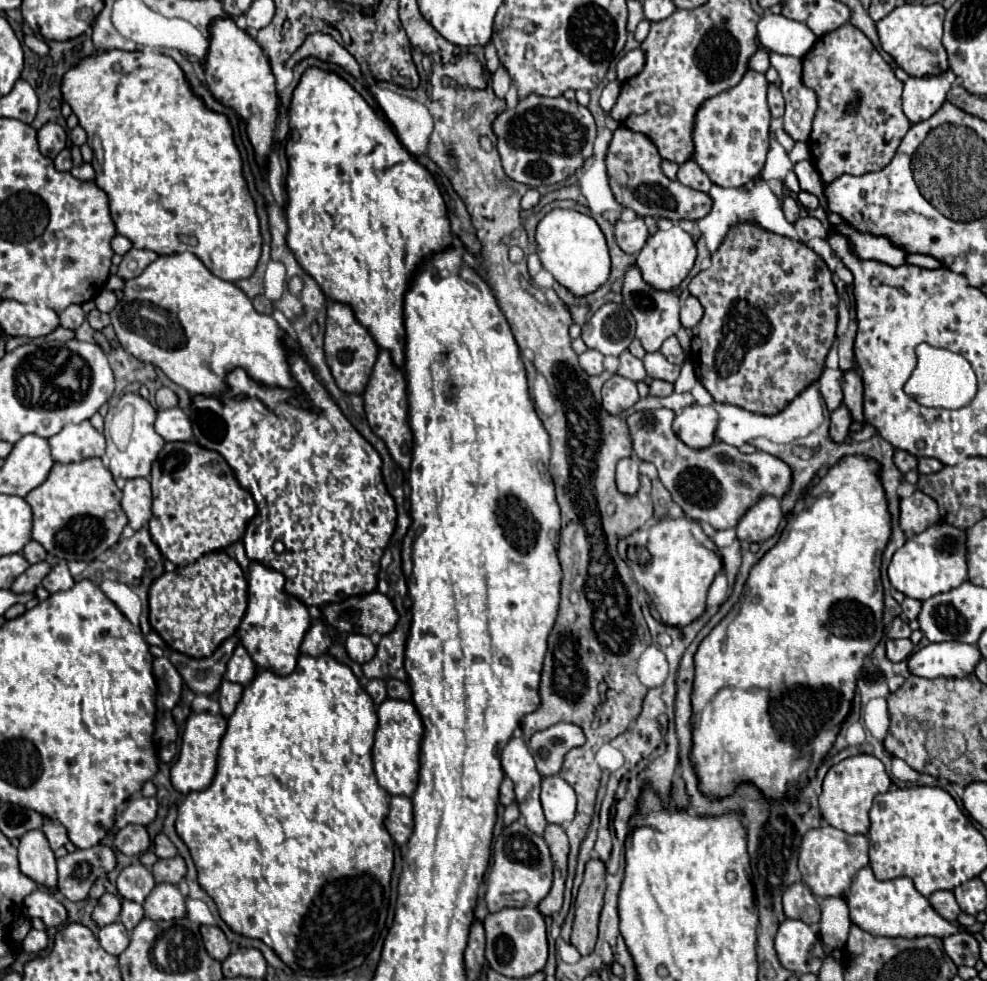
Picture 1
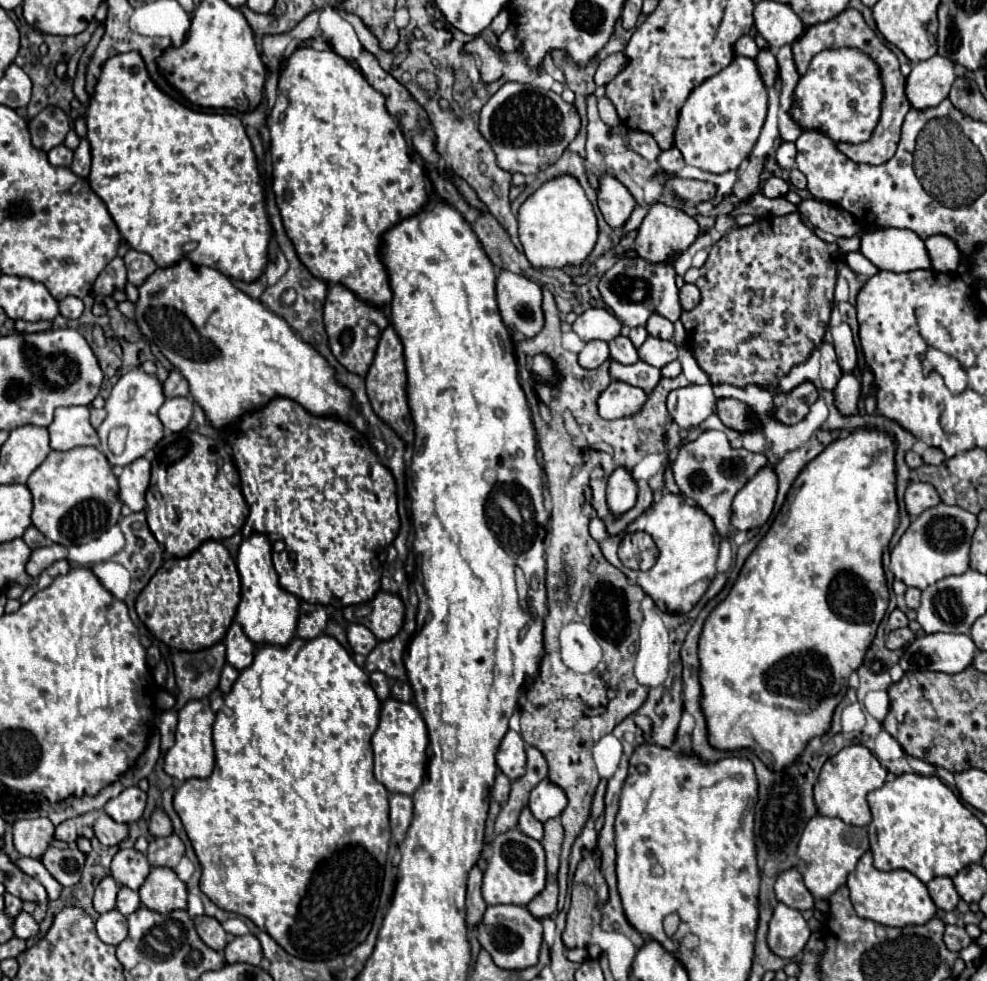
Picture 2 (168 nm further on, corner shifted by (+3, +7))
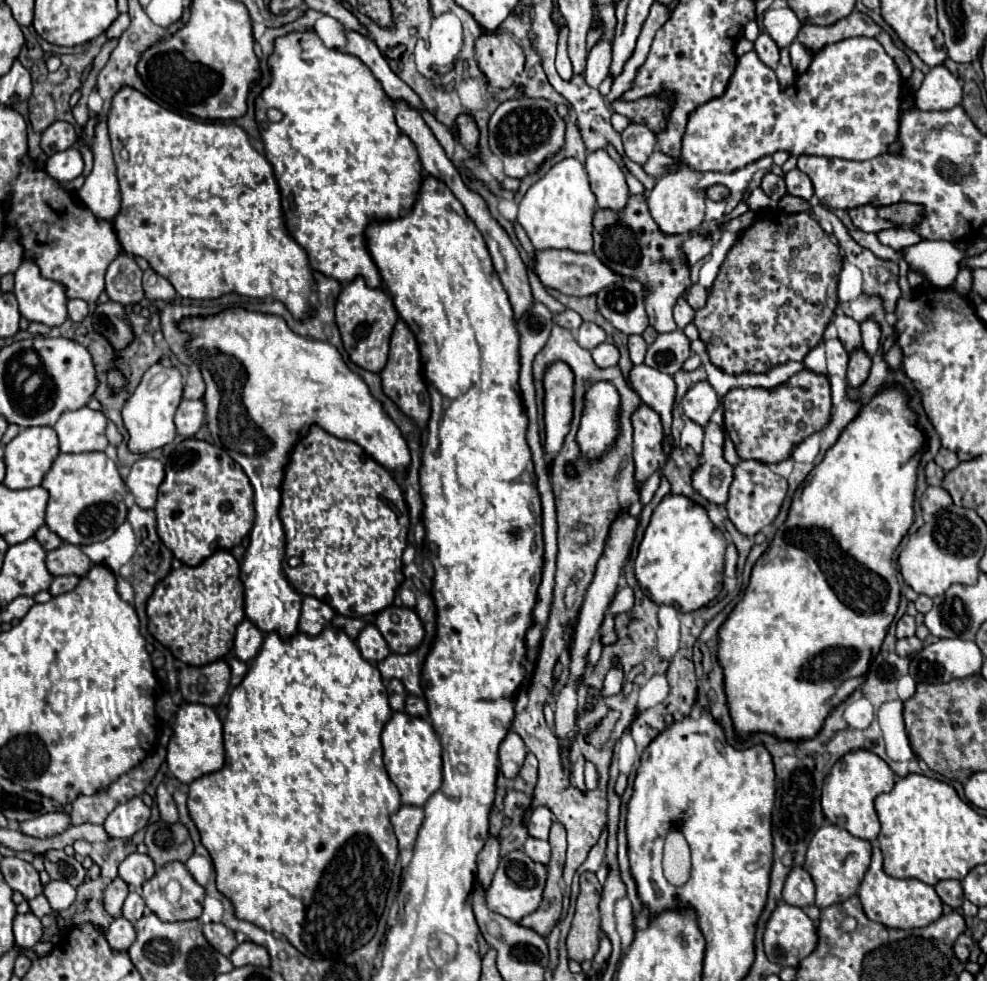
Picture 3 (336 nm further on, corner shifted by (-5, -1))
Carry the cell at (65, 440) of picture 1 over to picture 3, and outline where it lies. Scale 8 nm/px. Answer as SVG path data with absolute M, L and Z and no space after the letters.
M90 407L66 411L54 425L60 439L60 451L62 453L104 451L108 445L108 439L104 435L106 425L108 419L102 411L94 411Z

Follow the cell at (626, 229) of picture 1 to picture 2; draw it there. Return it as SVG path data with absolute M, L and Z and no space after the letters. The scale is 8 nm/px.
M602 175L598 191L598 207L612 229L622 229L630 219L636 201L620 181L616 181L612 175Z

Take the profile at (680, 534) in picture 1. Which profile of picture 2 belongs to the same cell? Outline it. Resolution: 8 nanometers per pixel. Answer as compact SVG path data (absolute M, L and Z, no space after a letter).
M662 495L658 503L652 503L648 511L644 511L636 521L632 521L626 531L646 531L660 555L656 565L650 571L624 571L626 577L640 585L646 595L654 599L656 605L666 607L670 613L688 613L710 587L716 577L716 559L718 559L718 543L716 543L716 527L712 519L696 505L690 505L682 495Z

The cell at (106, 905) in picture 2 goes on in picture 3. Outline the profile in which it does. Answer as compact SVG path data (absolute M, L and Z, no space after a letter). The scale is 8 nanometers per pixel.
M116 877L104 891L104 907L112 917L120 915L120 909L124 905L124 899L128 897L128 885Z

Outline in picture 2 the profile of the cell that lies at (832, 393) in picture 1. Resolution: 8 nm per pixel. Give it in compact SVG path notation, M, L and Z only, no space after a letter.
M822 343L820 353L822 353L822 357L820 357L820 381L822 381L822 387L826 391L834 391L838 379L842 377L842 371L838 367L838 359L836 359L832 343Z

